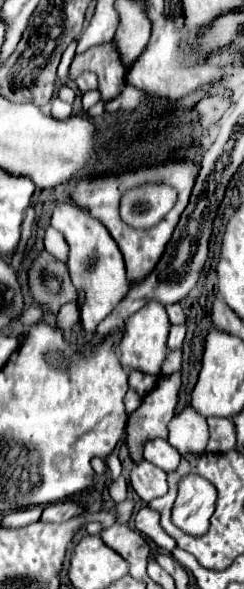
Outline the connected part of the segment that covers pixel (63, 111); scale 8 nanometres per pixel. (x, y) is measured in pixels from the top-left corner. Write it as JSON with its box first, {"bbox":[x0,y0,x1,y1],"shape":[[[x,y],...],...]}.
{"bbox":[51,99,71,119],"shape":[[[53,99],[53,103],[51,103],[51,117],[65,119],[69,115],[71,115],[71,105],[69,103],[63,103],[59,99]]]}

